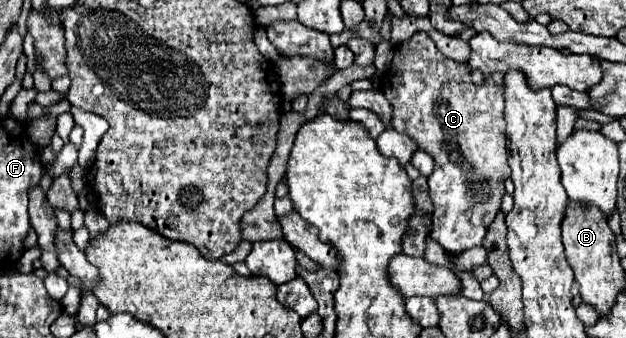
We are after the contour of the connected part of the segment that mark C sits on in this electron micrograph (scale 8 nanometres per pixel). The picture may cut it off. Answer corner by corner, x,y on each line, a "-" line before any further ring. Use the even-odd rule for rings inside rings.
415,33
409,41
395,47
391,69
383,75
381,91
393,105
393,127
417,141
421,149
431,153
435,159
435,169
427,177
429,197
433,201
433,227
431,237
449,253
459,253
461,249
471,249
483,243
483,237
493,223
497,211
501,209
501,199
505,193
503,181
511,175
507,165
507,137
505,137
505,117
503,117
503,95
505,83
501,73
483,77
479,71
471,71
469,65
447,59
427,33

